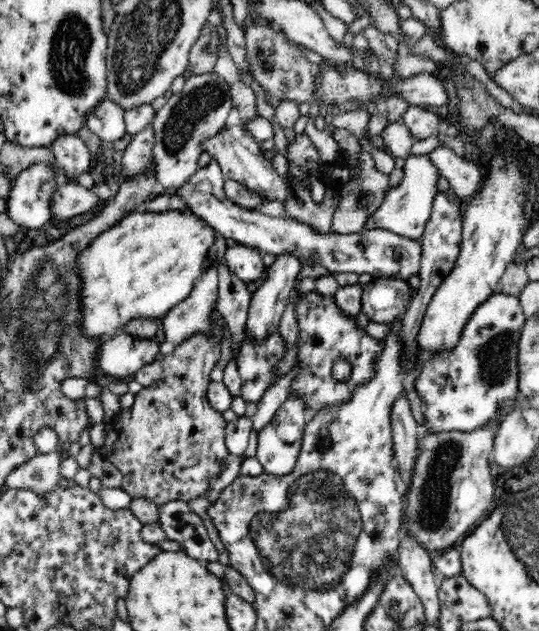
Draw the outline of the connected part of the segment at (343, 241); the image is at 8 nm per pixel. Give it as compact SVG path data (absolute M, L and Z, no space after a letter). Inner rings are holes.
M214 160L183 184L171 191L186 204L187 210L204 220L230 243L257 249L262 254L288 254L304 263L314 260L329 273L370 274L374 278L395 277L408 280L420 270L422 244L419 240L405 238L399 233L383 228L365 229L360 233L339 234L335 231L319 233L317 229L291 217L271 217L255 209L248 209L227 198L225 178Z

